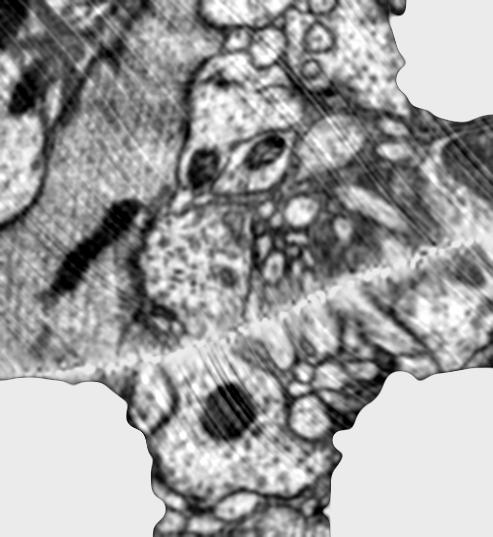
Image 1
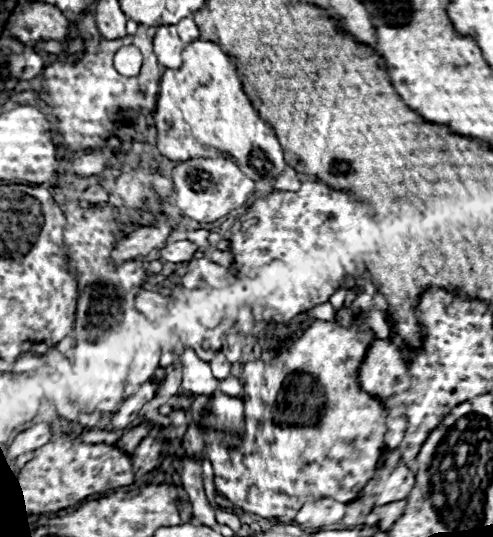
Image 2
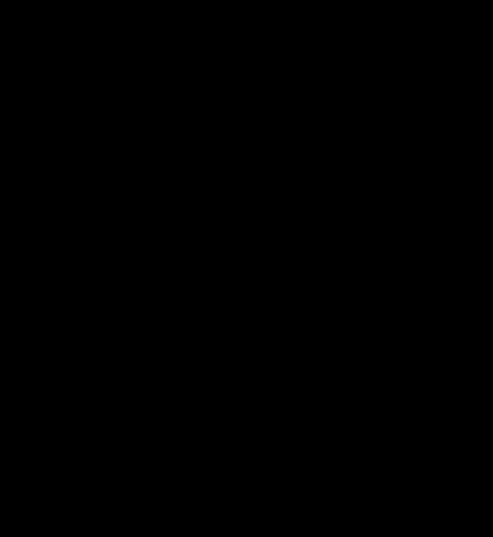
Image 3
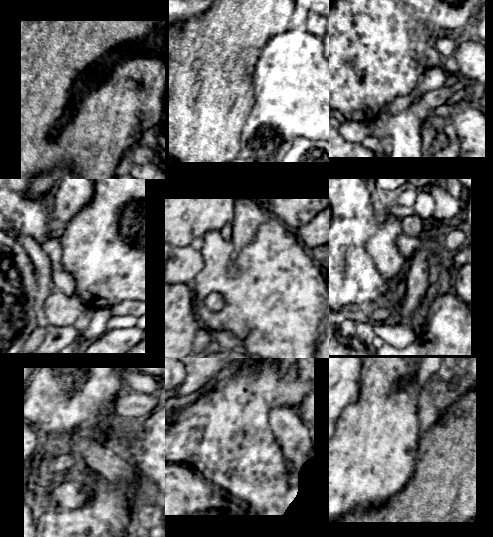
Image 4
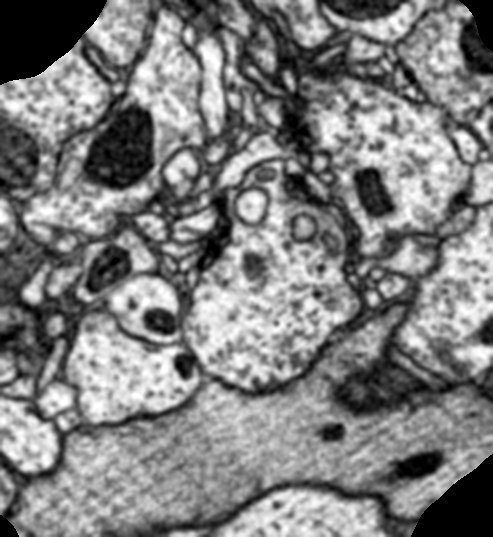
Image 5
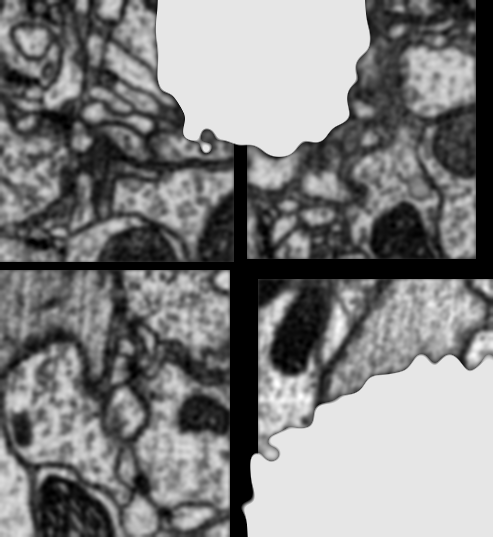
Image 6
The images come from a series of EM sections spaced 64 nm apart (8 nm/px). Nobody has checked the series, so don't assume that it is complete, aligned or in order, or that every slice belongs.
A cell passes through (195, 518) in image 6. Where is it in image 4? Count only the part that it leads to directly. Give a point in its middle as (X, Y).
(133, 308)

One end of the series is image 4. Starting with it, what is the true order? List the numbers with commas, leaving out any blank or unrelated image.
4, 1, 2, 6, 5

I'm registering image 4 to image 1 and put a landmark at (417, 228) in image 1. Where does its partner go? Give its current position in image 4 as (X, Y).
(115, 467)

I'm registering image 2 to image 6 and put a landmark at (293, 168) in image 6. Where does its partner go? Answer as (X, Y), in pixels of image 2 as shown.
(184, 205)

